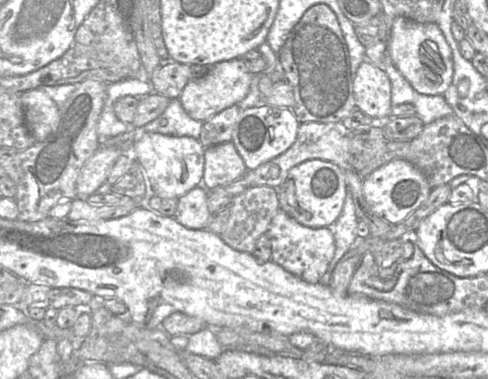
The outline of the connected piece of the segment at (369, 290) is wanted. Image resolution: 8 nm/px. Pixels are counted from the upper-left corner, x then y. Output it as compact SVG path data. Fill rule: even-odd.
M374 251L367 252L353 274L348 286L349 291L358 293L358 296L366 296L371 299L382 299L382 292L391 290L396 280L395 278L380 278L375 262Z

